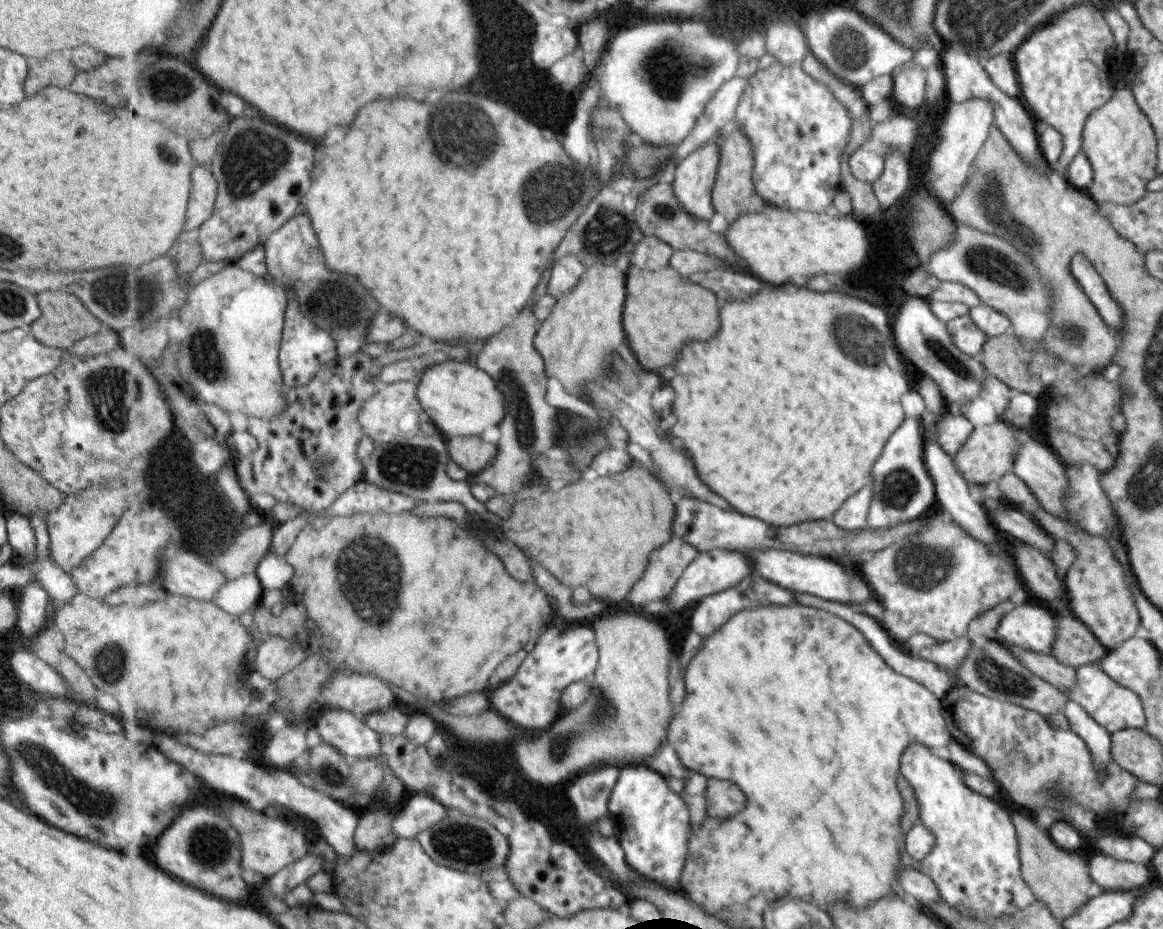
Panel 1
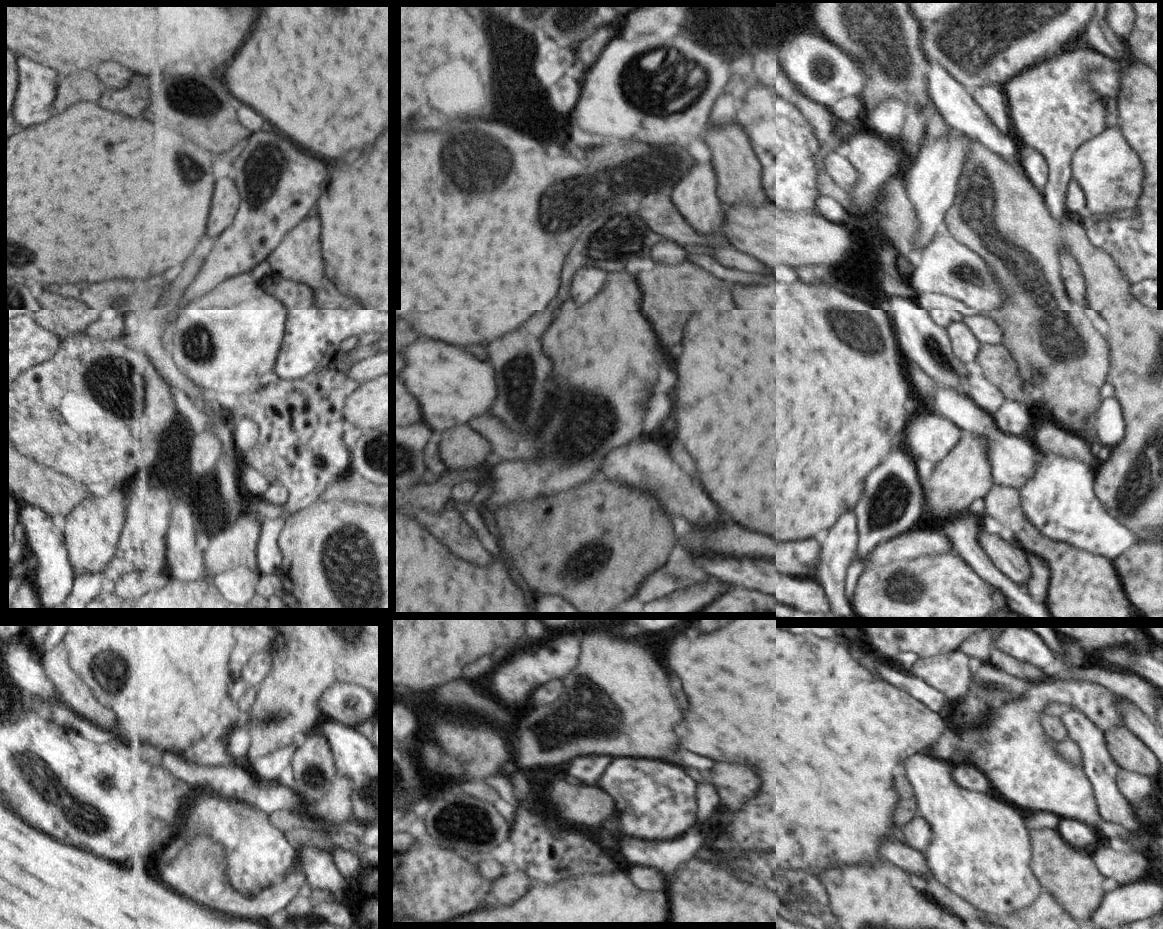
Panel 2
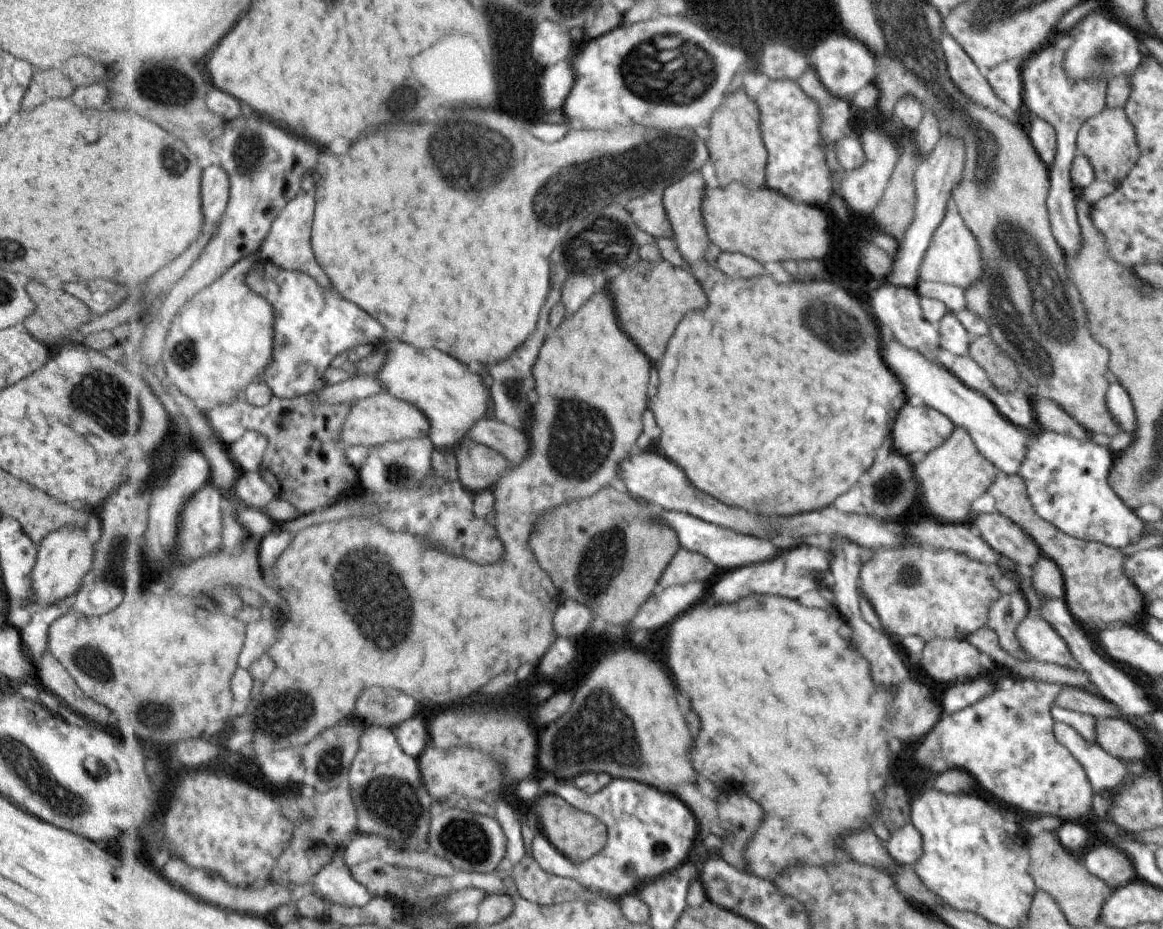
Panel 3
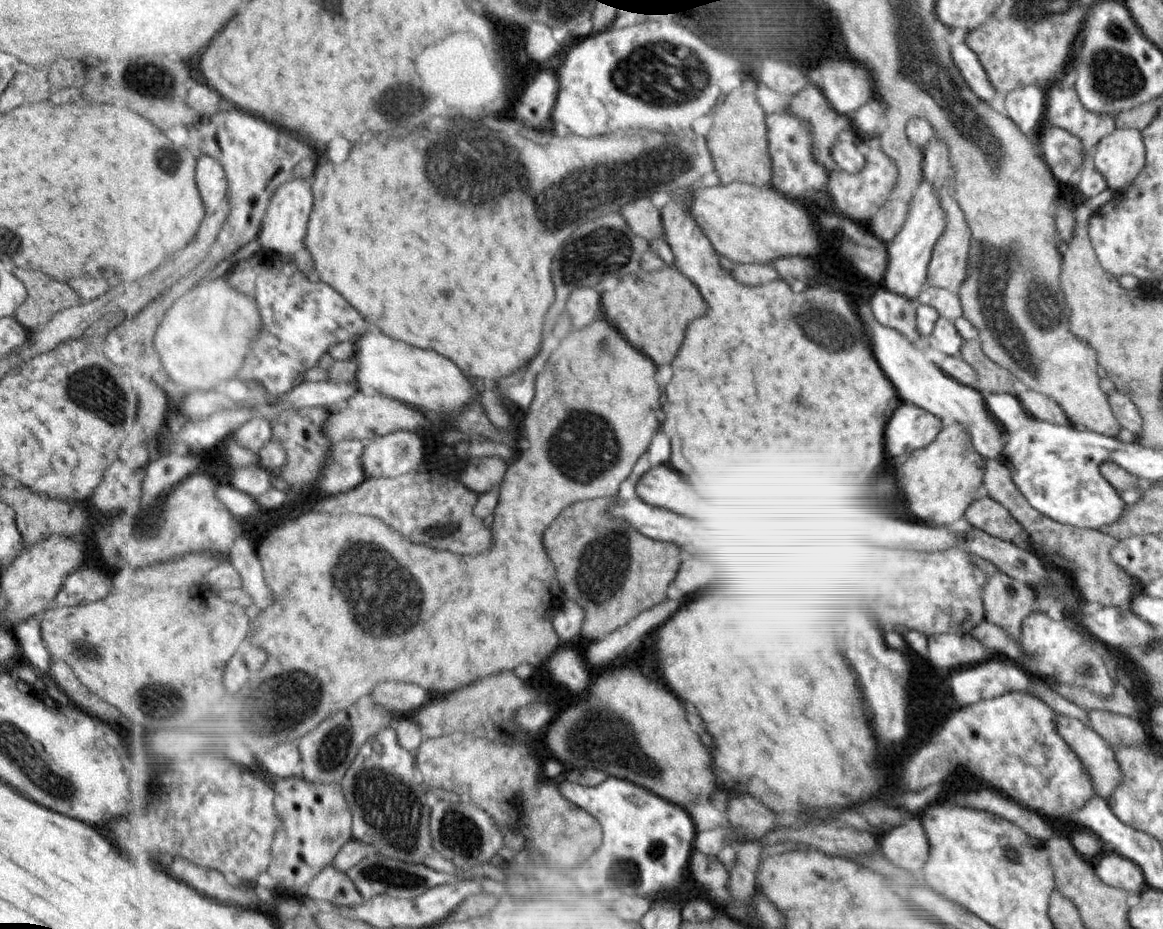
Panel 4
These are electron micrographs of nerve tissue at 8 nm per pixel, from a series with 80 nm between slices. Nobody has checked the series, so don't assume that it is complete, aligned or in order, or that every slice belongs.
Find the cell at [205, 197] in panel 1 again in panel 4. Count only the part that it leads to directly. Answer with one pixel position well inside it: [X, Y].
[211, 182]

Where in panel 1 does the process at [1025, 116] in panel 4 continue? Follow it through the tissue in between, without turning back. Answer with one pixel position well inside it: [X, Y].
[1001, 71]

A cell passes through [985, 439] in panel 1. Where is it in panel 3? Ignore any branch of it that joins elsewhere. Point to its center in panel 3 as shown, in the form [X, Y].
[950, 478]

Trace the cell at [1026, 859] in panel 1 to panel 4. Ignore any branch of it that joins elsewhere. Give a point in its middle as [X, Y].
[1103, 909]

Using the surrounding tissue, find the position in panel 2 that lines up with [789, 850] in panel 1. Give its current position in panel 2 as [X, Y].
[795, 833]

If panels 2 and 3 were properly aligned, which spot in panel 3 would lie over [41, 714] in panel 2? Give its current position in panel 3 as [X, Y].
[32, 703]

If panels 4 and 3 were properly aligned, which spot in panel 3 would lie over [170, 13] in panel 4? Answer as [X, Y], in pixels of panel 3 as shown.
[184, 19]

